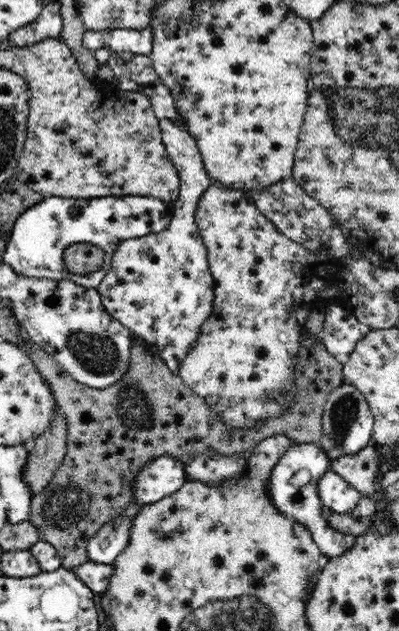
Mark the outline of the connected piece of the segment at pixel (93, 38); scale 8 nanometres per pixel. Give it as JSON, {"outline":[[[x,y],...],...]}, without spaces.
{"outline":[[[152,28],[144,31],[131,29],[86,31],[82,44],[92,52],[101,47],[107,47],[112,52],[130,51],[140,55],[151,55],[154,47],[154,32]]]}

